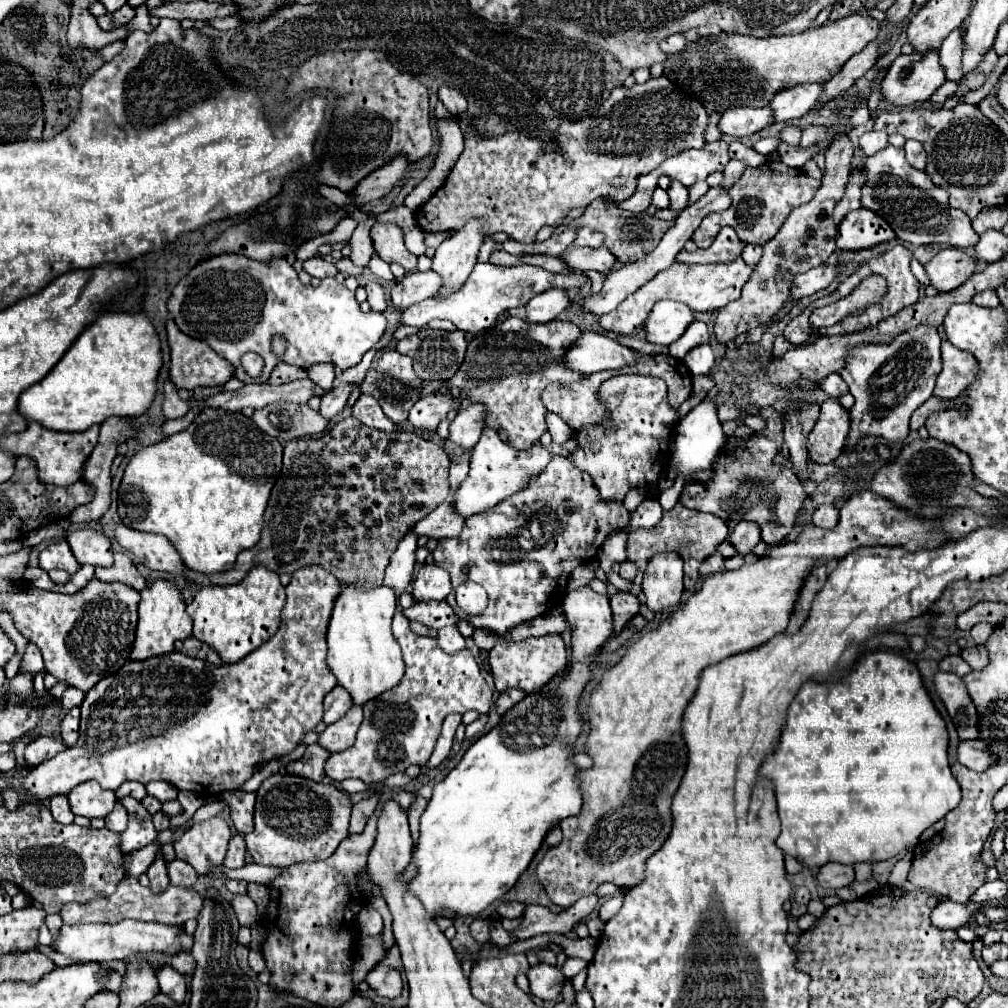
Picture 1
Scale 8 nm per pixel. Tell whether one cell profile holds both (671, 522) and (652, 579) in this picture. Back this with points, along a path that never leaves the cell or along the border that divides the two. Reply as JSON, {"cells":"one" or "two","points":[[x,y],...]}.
{"cells":"two","points":[[644,572],[647,569],[647,566],[649,565],[651,558],[653,558],[655,554],[667,552],[678,554],[683,559],[684,562],[684,590]]}

